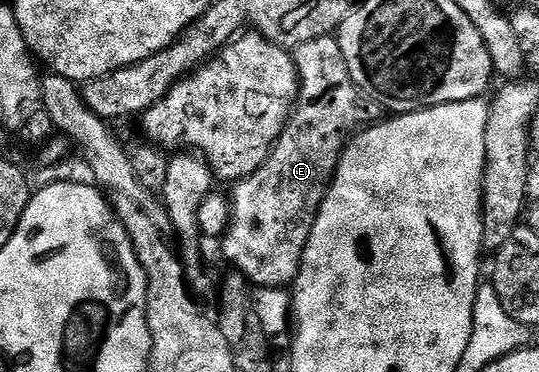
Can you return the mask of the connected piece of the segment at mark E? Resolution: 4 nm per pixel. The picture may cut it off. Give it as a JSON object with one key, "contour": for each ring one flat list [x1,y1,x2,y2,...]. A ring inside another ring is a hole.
{"contour":[[336,36,311,39,298,45,293,53,293,62,297,65,297,78,301,80,297,104,267,159,250,177,232,186,233,219,220,242,226,259,234,261,236,270,246,277,250,286,257,289,283,289,296,281,306,253,305,248,315,227,317,212,333,181,339,159,354,134,366,124,366,98,351,79,347,59,343,59,343,51]]}

